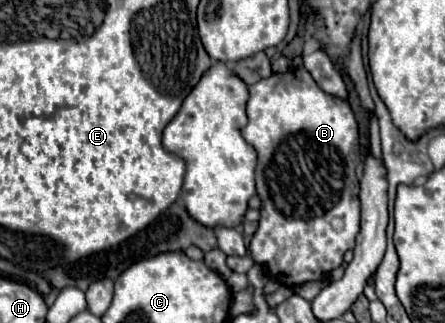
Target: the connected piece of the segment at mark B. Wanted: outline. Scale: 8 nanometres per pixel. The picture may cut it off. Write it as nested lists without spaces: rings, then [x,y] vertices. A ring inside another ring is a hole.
[[[307,69],[273,73],[251,85],[249,93],[249,123],[243,127],[243,137],[259,155],[255,183],[261,199],[259,227],[249,243],[249,255],[281,285],[293,287],[307,281],[321,281],[321,275],[331,273],[343,263],[345,251],[355,247],[359,233],[359,179],[355,171],[361,161],[361,151],[353,109],[349,101],[327,95],[315,79],[311,79]]]

